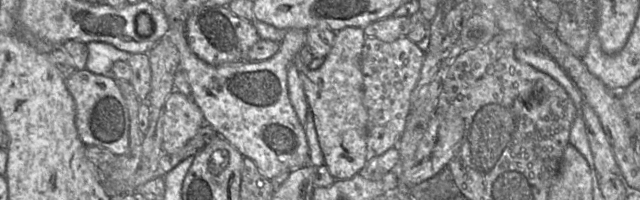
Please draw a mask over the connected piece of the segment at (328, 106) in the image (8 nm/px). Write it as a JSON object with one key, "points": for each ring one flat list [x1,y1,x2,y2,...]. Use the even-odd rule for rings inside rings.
{"points":[[346,27,336,32,333,47,318,69,309,70,299,54,294,60,303,81,308,108,313,114,324,165,335,180,352,178,360,173,368,162,368,113,363,104,363,74,360,67,365,39,363,28]]}

